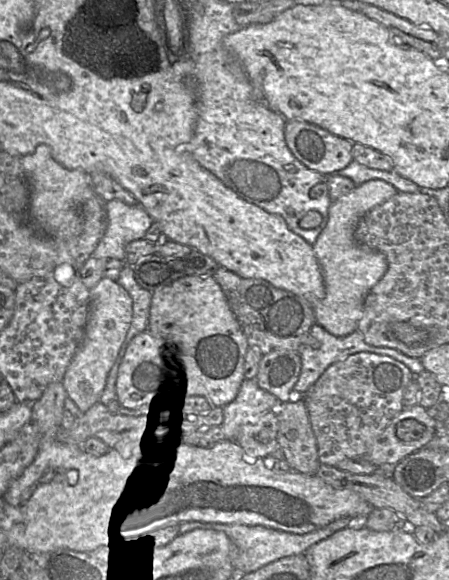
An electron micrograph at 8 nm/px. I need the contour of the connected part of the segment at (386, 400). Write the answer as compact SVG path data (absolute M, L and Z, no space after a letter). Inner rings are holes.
M359 352L330 365L304 395L312 430L316 437L320 464L336 466L339 462L366 455L375 439L403 409L404 390L415 379L402 362L371 352Z

